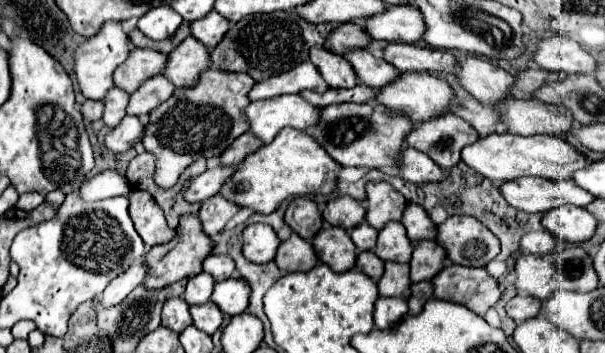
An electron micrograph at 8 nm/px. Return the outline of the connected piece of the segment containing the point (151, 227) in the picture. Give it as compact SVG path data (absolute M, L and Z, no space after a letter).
M131 190L129 192L129 214L133 218L135 230L143 238L145 246L157 246L165 244L175 236L175 230L167 226L167 220L163 216L163 210L157 206L157 202L151 198L151 194L143 190Z

